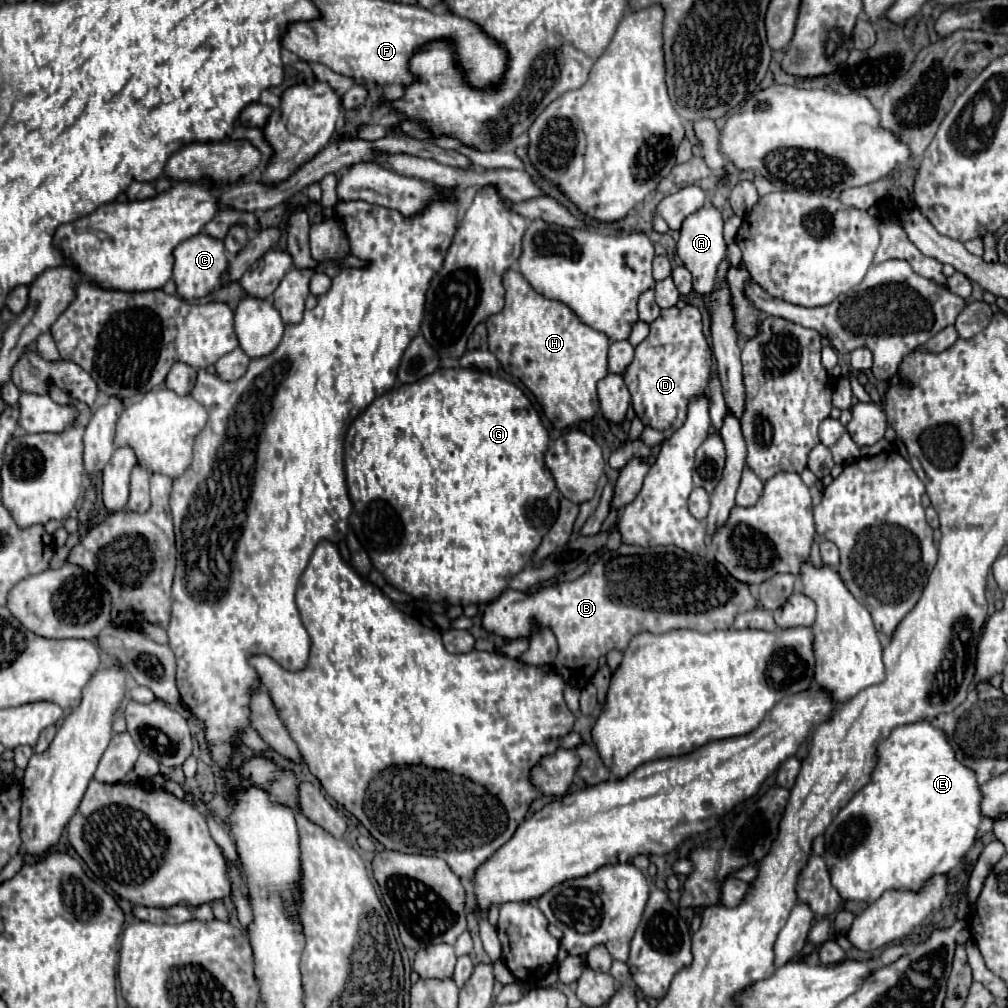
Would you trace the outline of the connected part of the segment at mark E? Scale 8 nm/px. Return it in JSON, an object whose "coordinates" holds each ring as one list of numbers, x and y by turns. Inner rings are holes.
{"coordinates":[[928,720,894,728,888,740,878,748,878,764,872,772,872,780,836,814,824,834,824,860,830,868,832,886,844,900,872,904,886,890,916,890,930,876,952,872,976,842,984,818,980,802,982,790,976,782,976,774,956,760,944,730,934,728]]}

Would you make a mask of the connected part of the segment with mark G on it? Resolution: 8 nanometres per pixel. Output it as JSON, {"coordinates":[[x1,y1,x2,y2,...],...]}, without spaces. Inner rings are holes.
{"coordinates":[[440,368,440,370,432,372,432,376,424,376,424,380,416,380,416,384,402,384,402,386,398,386,398,388,386,392,384,396,378,396,378,398,350,424,350,428,348,428,348,432,346,432,346,440,344,440,344,470,346,470,348,494,350,494,352,510,354,510,354,514,350,514,350,526,352,526,354,534,358,536,360,544,364,546,364,550,368,552,368,556,370,556,374,568,376,568,376,570,386,578,386,582,390,582,394,588,404,590,406,594,410,594,410,596,414,596,414,598,418,598,418,600,430,600,430,602,440,602,440,604,462,604,462,606,466,606,466,604,488,604,488,602,496,600,496,598,508,588,512,576,516,576,516,574,530,562,530,558,532,558,534,550,538,548,540,540,544,538,544,534,550,530,550,526,554,524,554,520,556,520,556,516,558,516,558,490,556,490,556,484,554,484,554,480,552,480,552,474,548,472,548,468,546,468,546,464,544,464,544,452,546,452,546,448,548,448,548,432,546,432,546,428,542,426,536,408,530,404,530,400,524,396,524,392,522,392,516,384,512,384,512,382,508,382,508,380,498,375,482,371,476,372,476,370,468,370,468,368]]}

